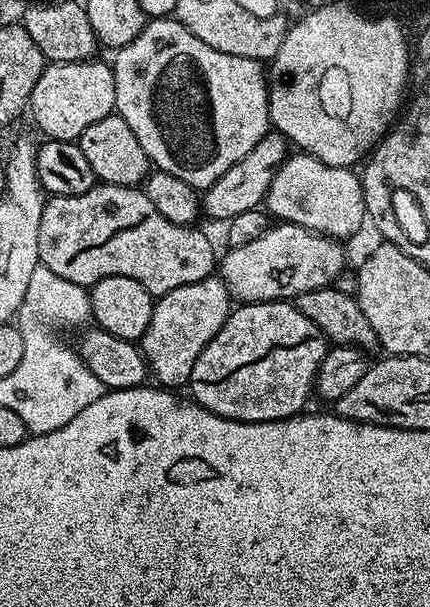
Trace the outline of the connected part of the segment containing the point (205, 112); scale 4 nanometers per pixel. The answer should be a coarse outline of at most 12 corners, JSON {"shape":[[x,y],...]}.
{"shape":[[151,18],[113,61],[152,167],[212,186],[269,133],[264,63]]}

